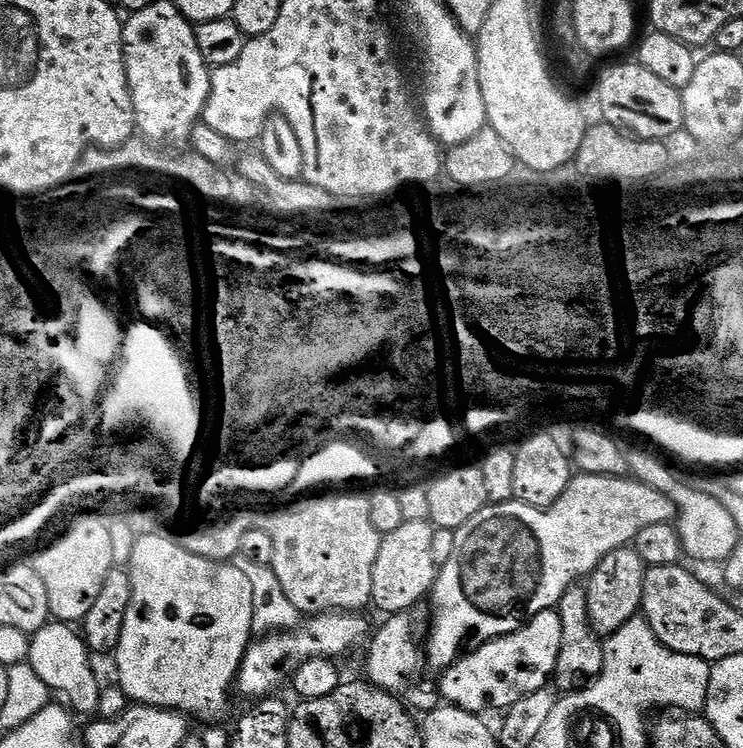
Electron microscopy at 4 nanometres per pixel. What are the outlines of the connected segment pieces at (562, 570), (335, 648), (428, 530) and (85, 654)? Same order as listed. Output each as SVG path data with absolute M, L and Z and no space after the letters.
M576 474L569 482L567 490L549 508L535 508L514 498L516 522L522 522L520 528L526 528L522 532L526 532L526 536L532 538L536 544L536 548L532 548L534 544L530 544L530 554L538 552L536 560L516 560L520 572L510 572L512 580L516 578L516 588L520 588L520 582L526 588L532 588L532 597L528 600L526 609L527 615L537 616L540 612L555 609L564 592L580 580L579 576L589 577L608 554L635 541L637 534L646 526L669 523L674 516L674 505L665 493L663 496L660 492L662 491L659 487L644 484L635 478Z
M354 612L316 614L305 619L292 631L273 632L249 643L244 661L240 663L240 672L236 675L235 691L240 691L244 696L254 696L253 698L271 697L276 692L275 688L284 679L287 681L290 674L309 659L319 656L339 658L343 652L350 651L364 635L369 635L368 624L362 617Z
M410 518L392 533L381 537L371 578L371 605L384 612L383 615L407 613L431 593L438 571L431 557L433 534L434 530L428 523Z
M49 622L33 633L28 666L44 684L56 692L64 692L67 698L76 702L73 711L79 716L97 715L102 684L98 682L92 668L91 651L85 639L71 626L63 622Z

